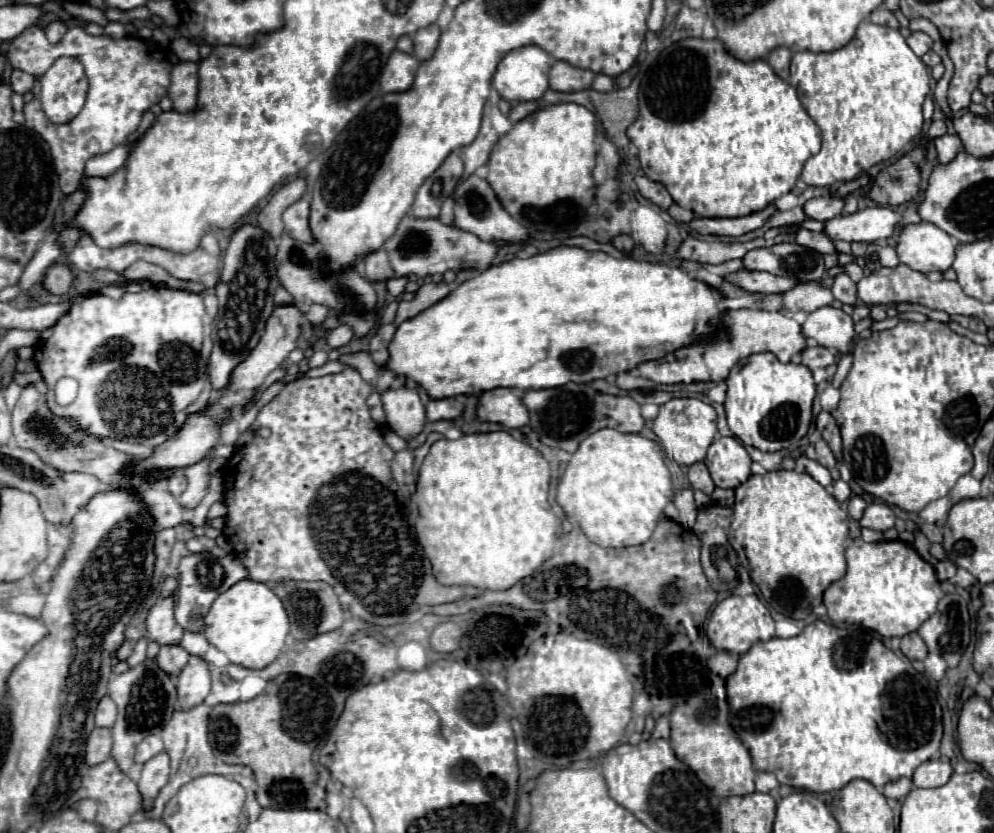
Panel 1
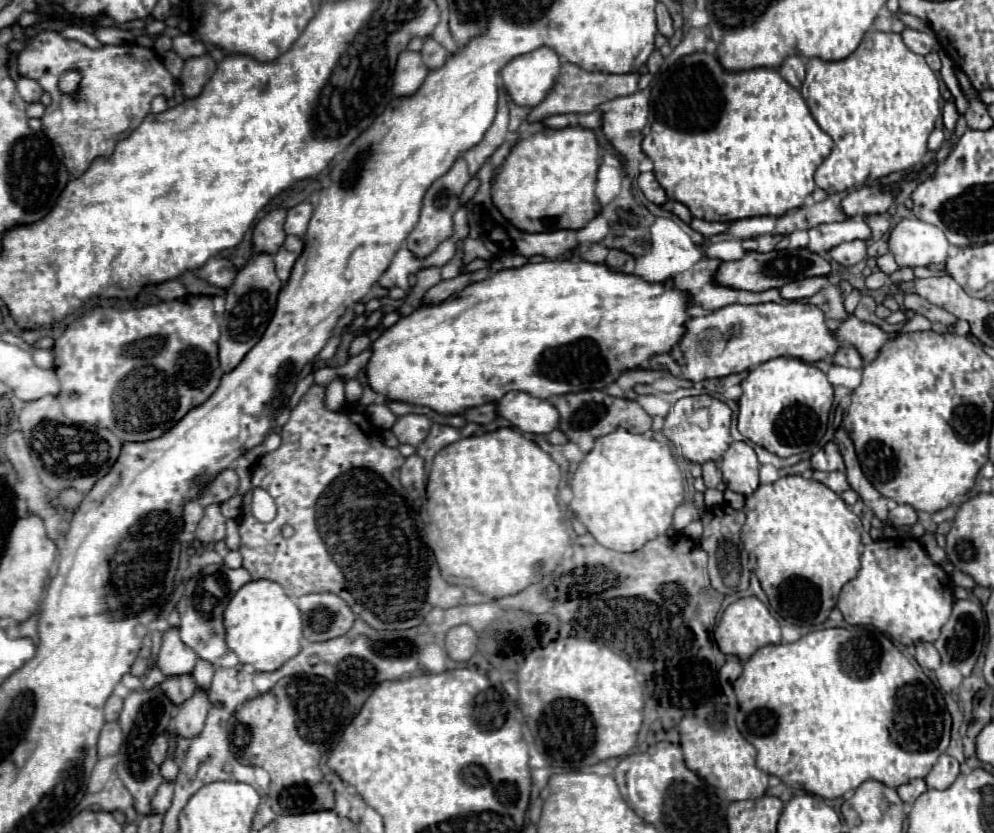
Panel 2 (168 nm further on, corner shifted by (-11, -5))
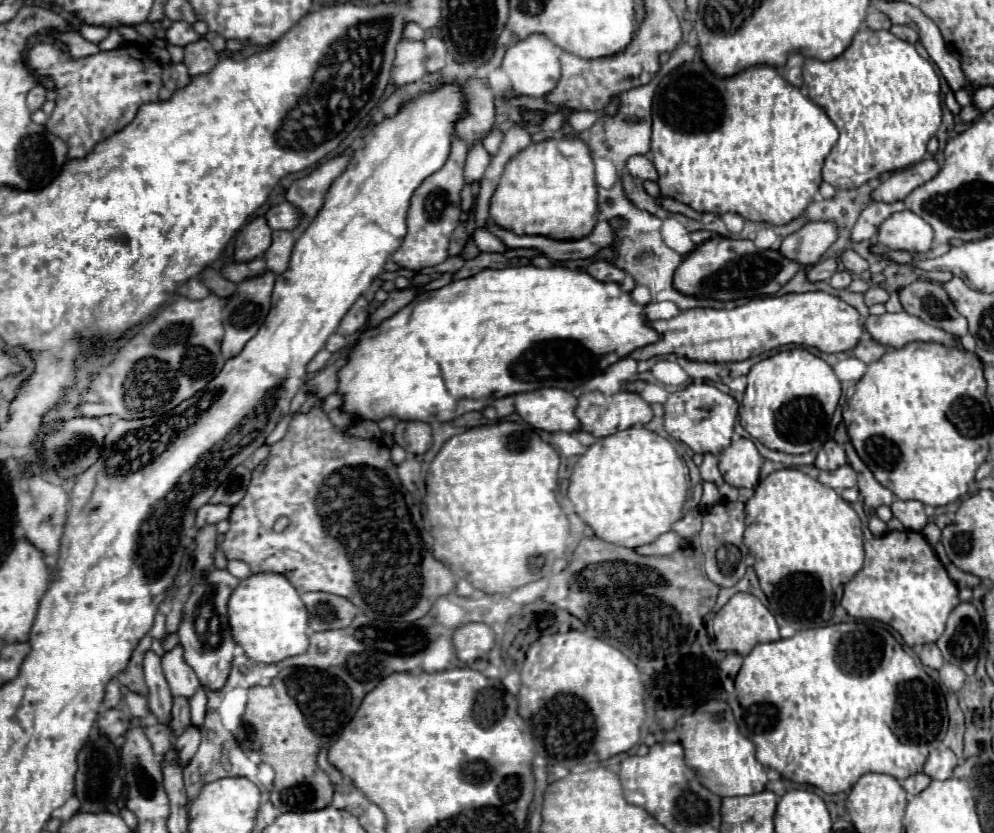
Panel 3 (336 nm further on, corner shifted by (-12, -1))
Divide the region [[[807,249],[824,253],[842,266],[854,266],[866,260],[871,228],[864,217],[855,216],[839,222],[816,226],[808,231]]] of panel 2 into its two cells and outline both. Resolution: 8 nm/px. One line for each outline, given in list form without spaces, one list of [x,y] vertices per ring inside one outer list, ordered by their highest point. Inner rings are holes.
[[[861,216],[816,226],[808,232],[810,240],[806,248],[817,254],[825,254],[843,242],[864,241],[868,243],[872,237],[871,228]]]
[[[864,241],[843,242],[828,250],[825,255],[842,266],[854,266],[866,260],[867,247]]]

